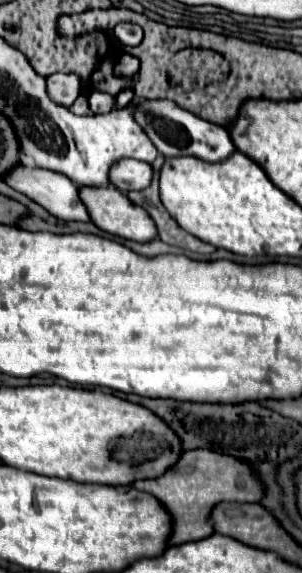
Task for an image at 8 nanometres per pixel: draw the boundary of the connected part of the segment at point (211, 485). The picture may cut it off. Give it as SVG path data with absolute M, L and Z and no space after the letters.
M189 450L179 458L179 462L175 462L175 466L169 466L163 476L153 480L137 480L131 486L153 494L171 514L169 546L211 536L213 526L209 522L209 512L217 502L259 502L263 496L261 486L247 464L231 456L205 450Z

